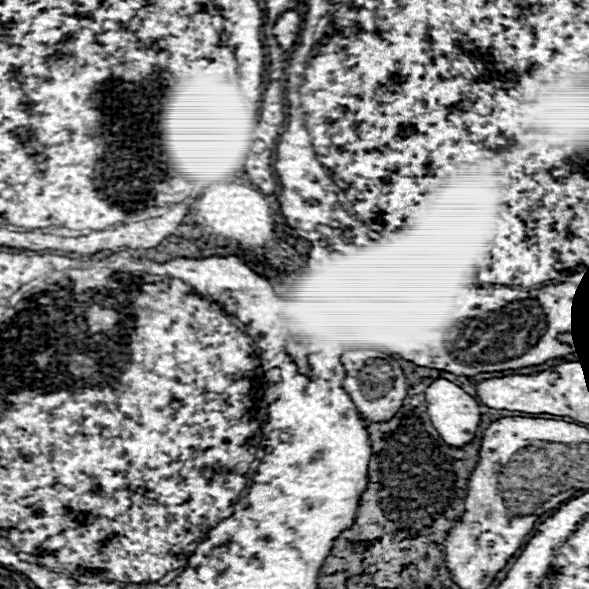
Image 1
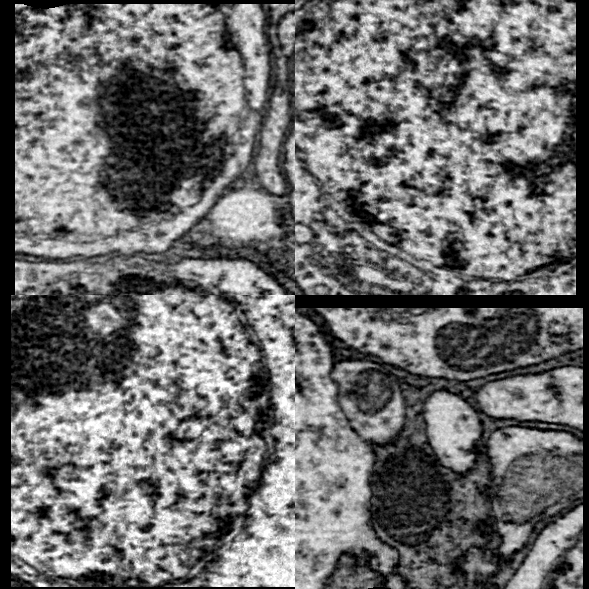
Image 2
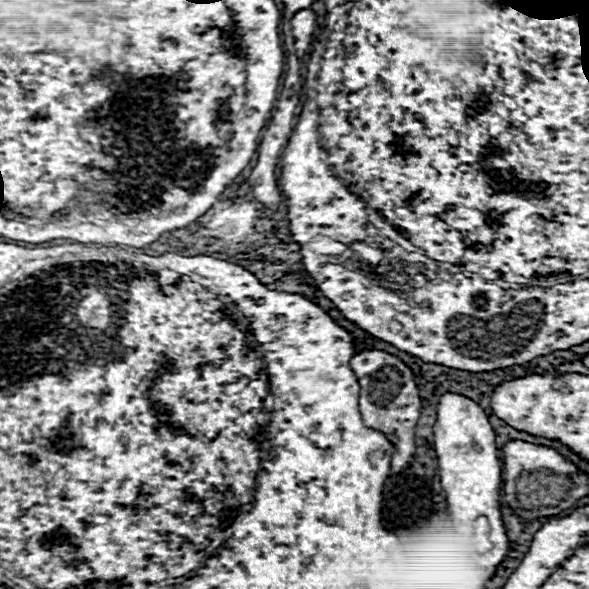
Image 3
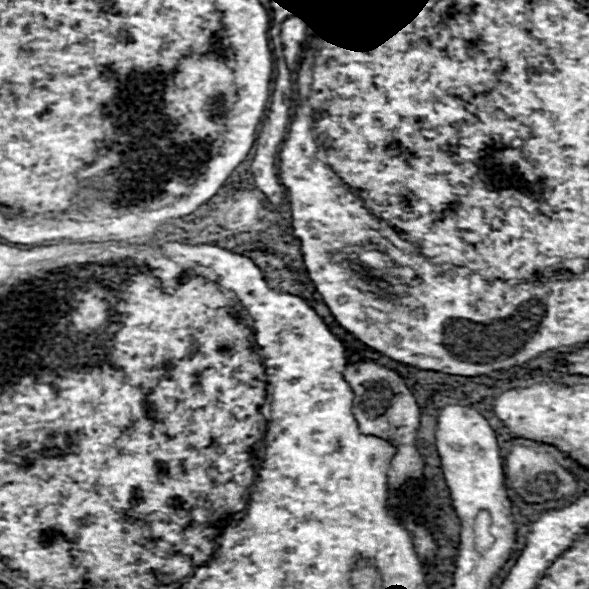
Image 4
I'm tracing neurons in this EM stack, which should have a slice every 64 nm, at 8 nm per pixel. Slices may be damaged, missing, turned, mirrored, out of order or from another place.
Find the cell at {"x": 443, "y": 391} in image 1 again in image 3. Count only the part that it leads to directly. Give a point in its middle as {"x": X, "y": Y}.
{"x": 472, "y": 474}

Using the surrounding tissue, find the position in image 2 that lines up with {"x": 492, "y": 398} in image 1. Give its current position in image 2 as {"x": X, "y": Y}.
{"x": 490, "y": 403}

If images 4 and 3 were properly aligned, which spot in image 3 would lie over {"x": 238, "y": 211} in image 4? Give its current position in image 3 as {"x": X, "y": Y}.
{"x": 233, "y": 223}

